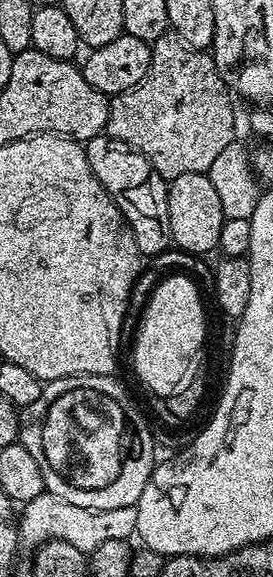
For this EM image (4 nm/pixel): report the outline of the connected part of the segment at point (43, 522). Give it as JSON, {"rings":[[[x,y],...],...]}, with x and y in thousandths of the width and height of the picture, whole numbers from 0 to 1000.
{"rings":[[[161,853],[136,867],[95,872],[62,898],[70,938],[88,948],[139,950],[161,939],[205,932],[293,950],[330,950],[385,943],[385,936],[476,934],[502,915],[502,887],[491,877],[399,880],[396,884],[330,884],[256,877],[238,867]]]}

